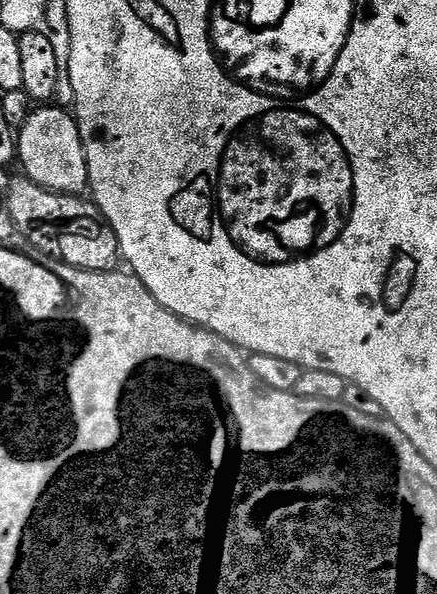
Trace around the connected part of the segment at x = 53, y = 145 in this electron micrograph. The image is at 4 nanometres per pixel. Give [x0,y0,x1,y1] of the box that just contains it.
[17,107,90,194]

